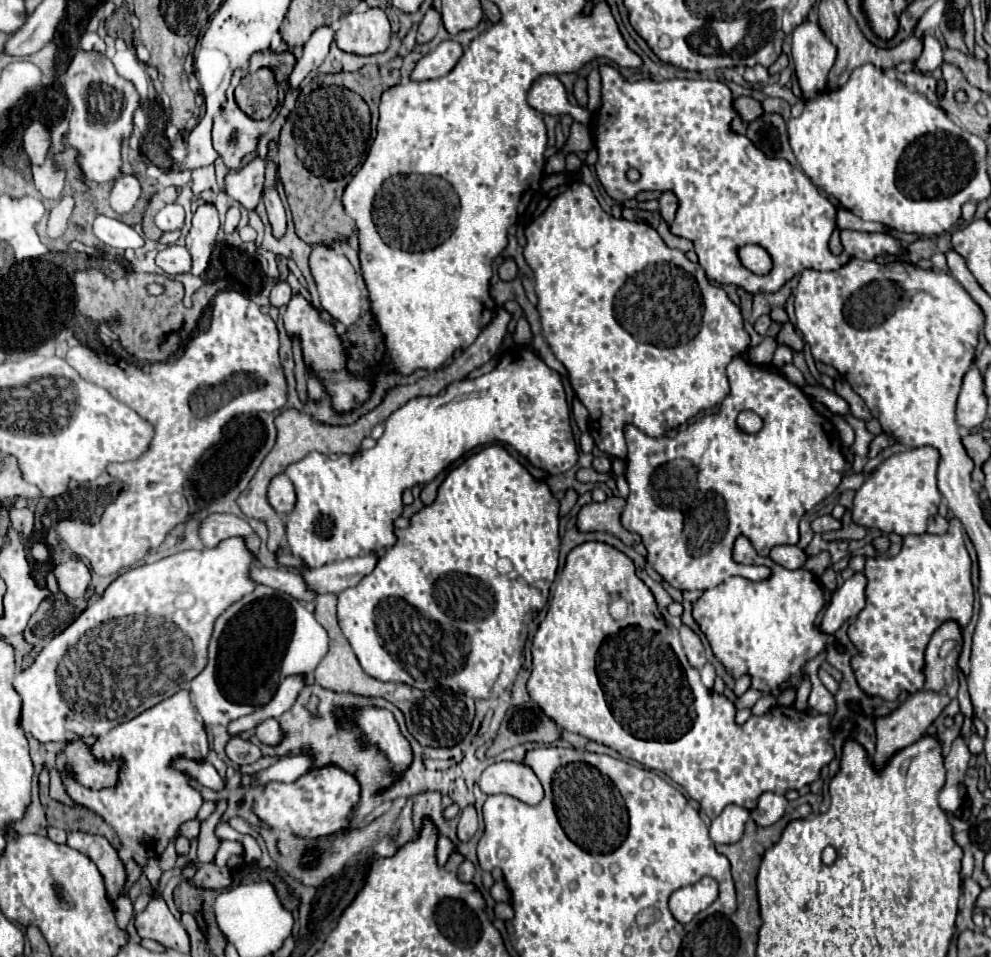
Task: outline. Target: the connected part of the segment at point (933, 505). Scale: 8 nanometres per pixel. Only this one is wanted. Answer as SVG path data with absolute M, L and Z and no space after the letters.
M932 446L898 452L884 460L856 492L852 520L864 528L878 528L886 534L924 534L928 520L938 512L938 504L942 500L936 484L938 462L940 454Z

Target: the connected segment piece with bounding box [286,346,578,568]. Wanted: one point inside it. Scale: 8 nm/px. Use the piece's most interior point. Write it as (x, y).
(345, 508)

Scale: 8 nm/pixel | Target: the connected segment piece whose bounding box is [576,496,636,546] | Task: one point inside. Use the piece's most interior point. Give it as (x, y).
(605, 516)

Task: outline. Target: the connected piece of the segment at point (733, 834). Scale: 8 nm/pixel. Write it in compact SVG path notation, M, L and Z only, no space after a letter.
M728 804L720 816L716 816L710 824L710 838L716 844L734 844L742 838L744 824L750 818L750 812L746 808L740 808L736 804Z

